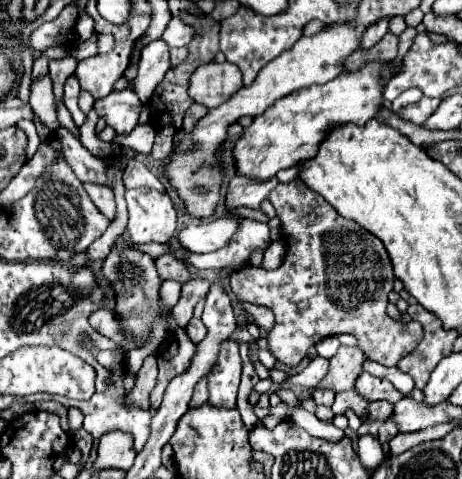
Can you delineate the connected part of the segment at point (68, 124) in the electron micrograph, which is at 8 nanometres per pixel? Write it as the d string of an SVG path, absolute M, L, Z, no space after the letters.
M58 99L56 100L56 111L60 125L68 129L79 139L79 128L75 125L70 112L67 110L64 103Z

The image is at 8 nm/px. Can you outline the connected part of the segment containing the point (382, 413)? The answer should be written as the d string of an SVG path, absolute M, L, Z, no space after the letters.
M372 401L368 405L368 419L366 421L386 421L392 413L392 403L386 401Z

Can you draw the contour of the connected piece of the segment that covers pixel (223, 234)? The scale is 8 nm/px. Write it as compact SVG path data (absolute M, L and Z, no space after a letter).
M226 213L220 219L214 219L210 223L200 223L200 225L190 225L180 231L178 241L184 249L192 253L210 253L216 251L224 245L230 243L232 235L240 229L240 225L246 219L242 215Z

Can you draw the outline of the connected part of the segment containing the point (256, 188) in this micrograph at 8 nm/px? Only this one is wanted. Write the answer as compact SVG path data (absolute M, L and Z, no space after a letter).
M236 175L226 191L226 209L238 209L238 207L248 207L248 209L260 209L260 203L270 195L270 191L278 185L278 179L272 177L268 183L260 183L256 179L246 179Z

